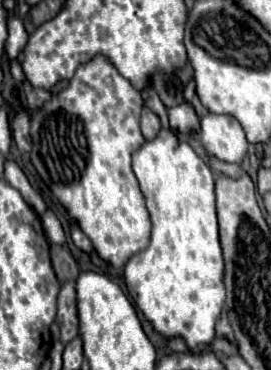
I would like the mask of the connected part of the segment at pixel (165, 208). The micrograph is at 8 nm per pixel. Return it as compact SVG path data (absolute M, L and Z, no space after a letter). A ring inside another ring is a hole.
M161 129L155 139L143 141L143 145L133 151L131 157L133 171L147 201L153 233L147 249L135 253L125 267L127 291L143 315L153 323L155 331L163 337L183 337L189 347L211 343L215 339L215 321L219 319L225 301L223 255L217 233L213 173L209 165L193 151L193 147L187 141L179 141L171 129Z

